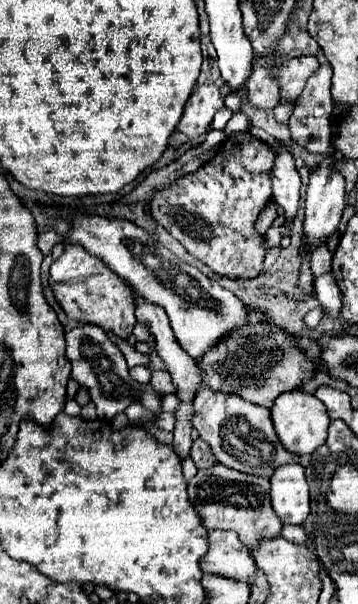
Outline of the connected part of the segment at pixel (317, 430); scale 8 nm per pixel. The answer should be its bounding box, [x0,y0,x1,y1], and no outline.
[271,390,331,456]

